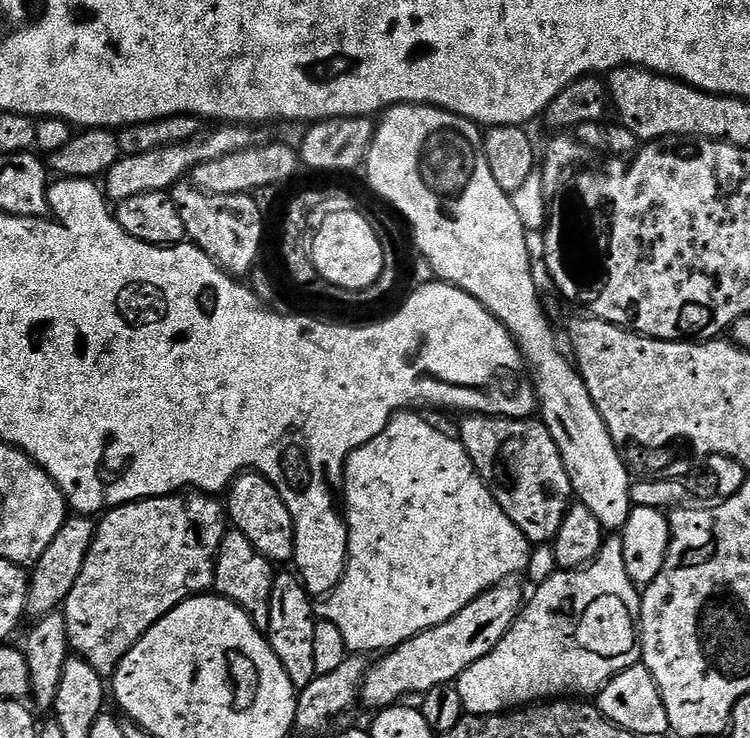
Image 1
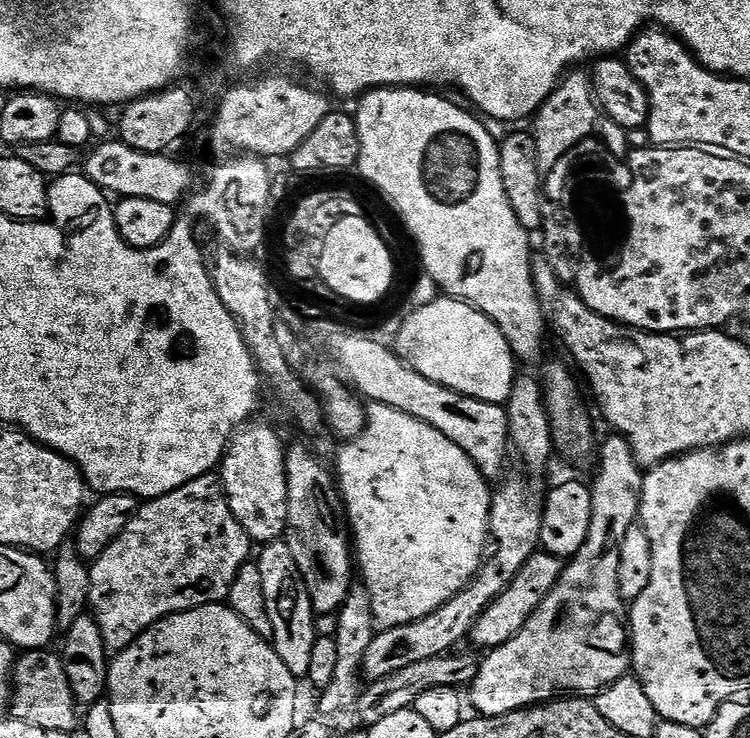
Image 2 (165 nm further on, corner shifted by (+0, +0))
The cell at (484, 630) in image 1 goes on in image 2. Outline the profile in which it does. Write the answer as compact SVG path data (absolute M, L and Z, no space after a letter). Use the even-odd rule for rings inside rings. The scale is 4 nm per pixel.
M543 550L536 551L522 566L522 570L518 570L514 582L510 582L510 586L506 586L502 595L490 602L488 609L478 617L470 633L471 643L476 643L478 647L484 648L483 650L491 650L514 638L514 634L518 634L518 630L526 626L534 610L538 610L546 594L554 590L558 578L564 573L564 566L565 561L561 557Z

